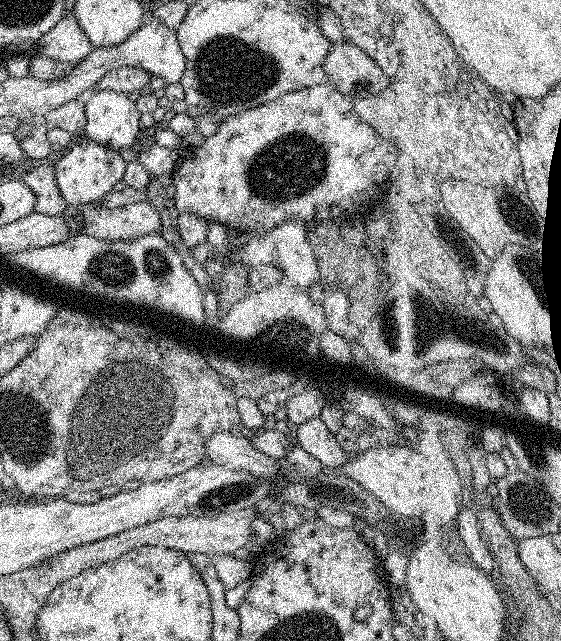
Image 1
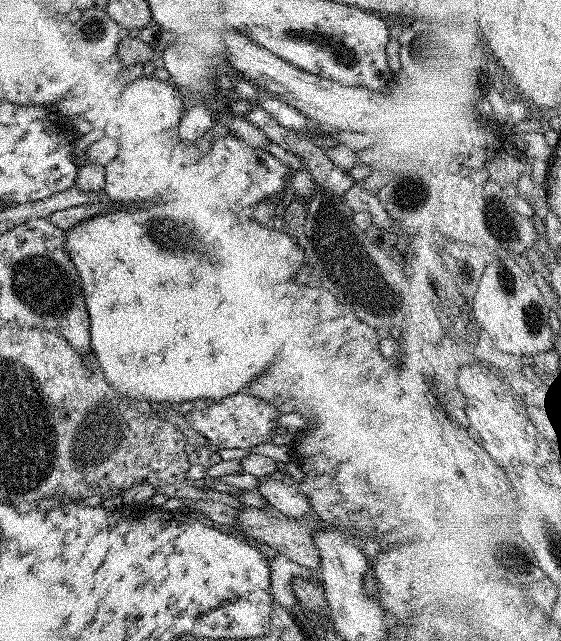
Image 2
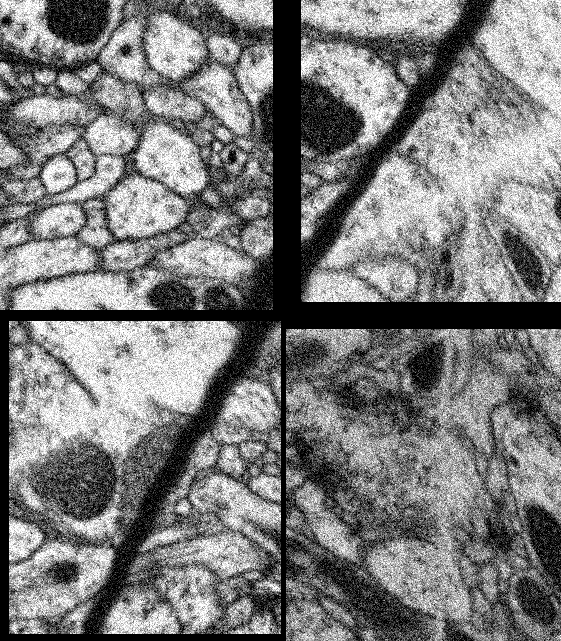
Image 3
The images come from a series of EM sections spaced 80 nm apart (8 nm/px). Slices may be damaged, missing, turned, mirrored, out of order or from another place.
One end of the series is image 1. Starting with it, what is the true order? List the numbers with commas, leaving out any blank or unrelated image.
1, 3, 2

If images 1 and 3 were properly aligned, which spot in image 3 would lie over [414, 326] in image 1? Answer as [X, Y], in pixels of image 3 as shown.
[457, 357]

